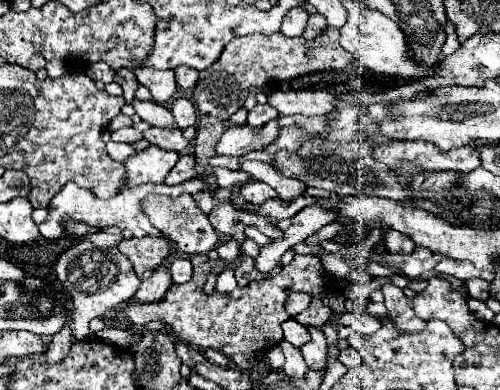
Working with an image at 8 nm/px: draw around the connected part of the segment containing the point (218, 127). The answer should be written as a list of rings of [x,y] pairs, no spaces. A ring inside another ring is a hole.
[[[329,27],[323,37],[315,41],[303,41],[303,37],[283,37],[251,33],[245,37],[237,37],[227,45],[223,57],[211,69],[199,73],[197,85],[193,89],[193,103],[197,109],[197,143],[195,157],[199,167],[209,167],[209,159],[217,155],[215,145],[219,137],[225,133],[225,119],[231,117],[244,104],[249,87],[263,87],[269,79],[275,81],[291,81],[295,77],[313,73],[313,71],[335,71],[335,69],[351,69],[355,61],[351,61],[349,53],[339,49],[339,31]]]

